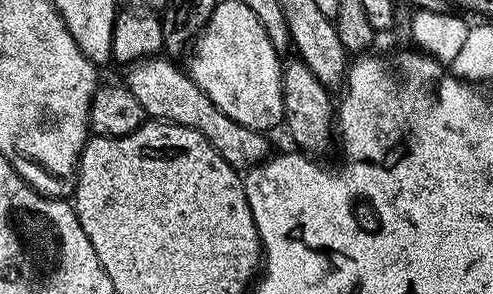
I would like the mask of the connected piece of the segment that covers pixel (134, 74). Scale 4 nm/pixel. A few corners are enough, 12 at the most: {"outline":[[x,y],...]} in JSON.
{"outline":[[180,65],[126,69],[148,117],[197,130],[236,170],[268,155],[266,135],[229,118]]}

